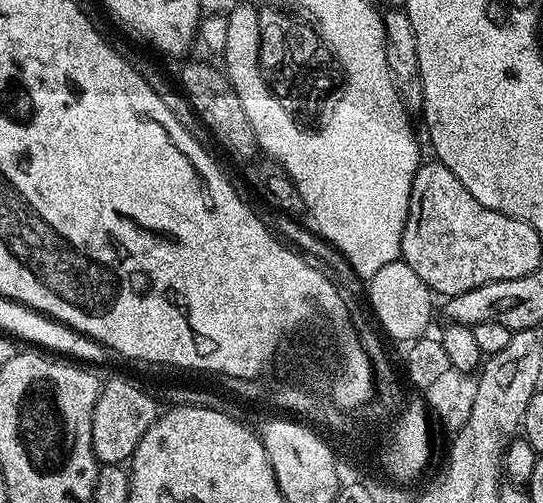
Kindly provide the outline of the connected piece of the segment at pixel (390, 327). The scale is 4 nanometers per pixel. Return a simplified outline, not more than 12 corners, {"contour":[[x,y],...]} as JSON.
{"contour":[[404,259],[367,281],[376,326],[422,338],[434,292]]}

